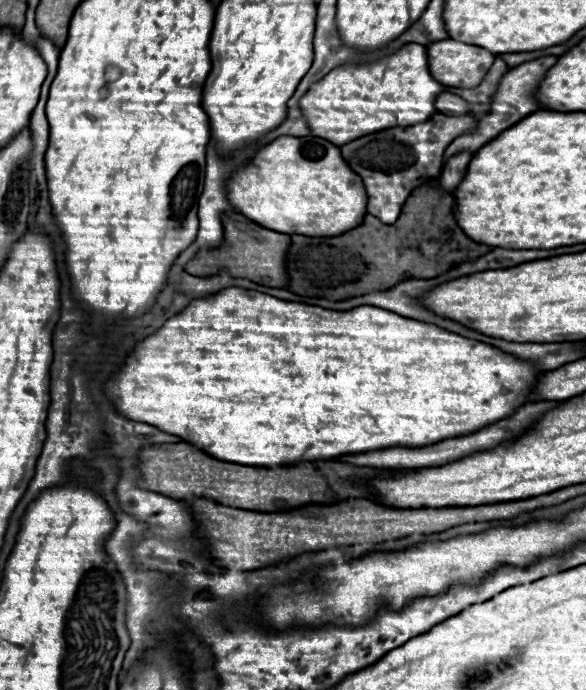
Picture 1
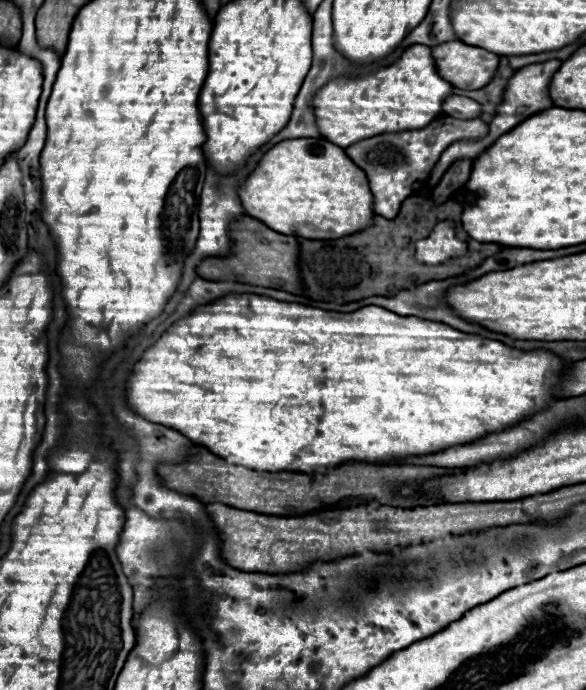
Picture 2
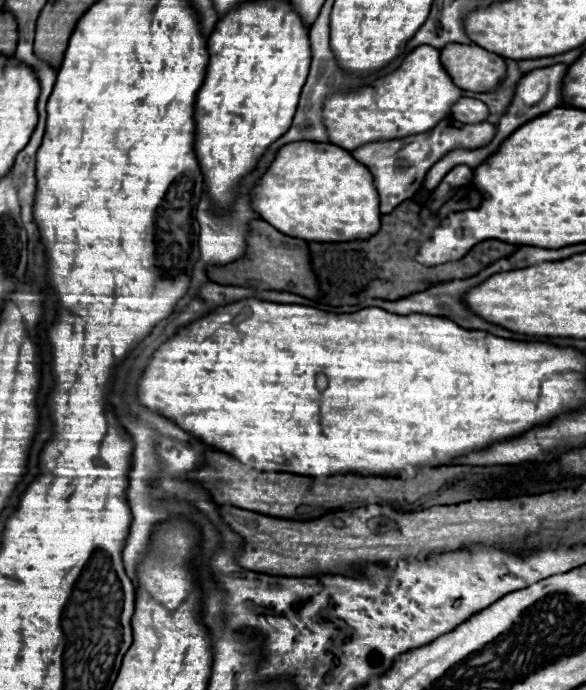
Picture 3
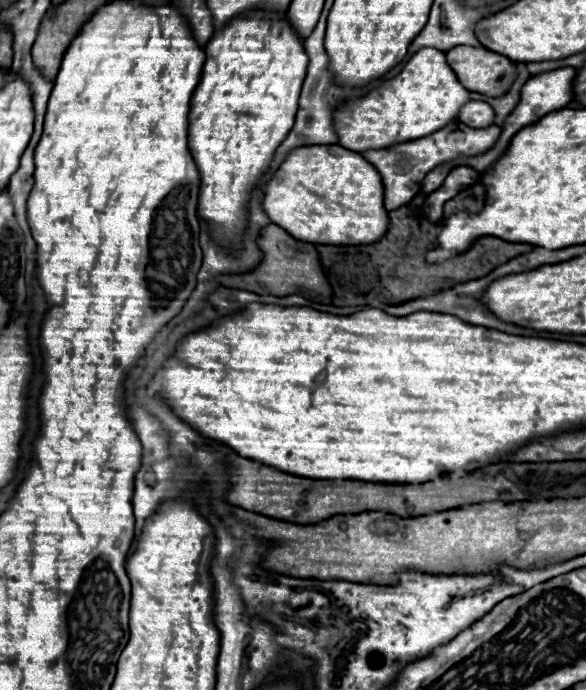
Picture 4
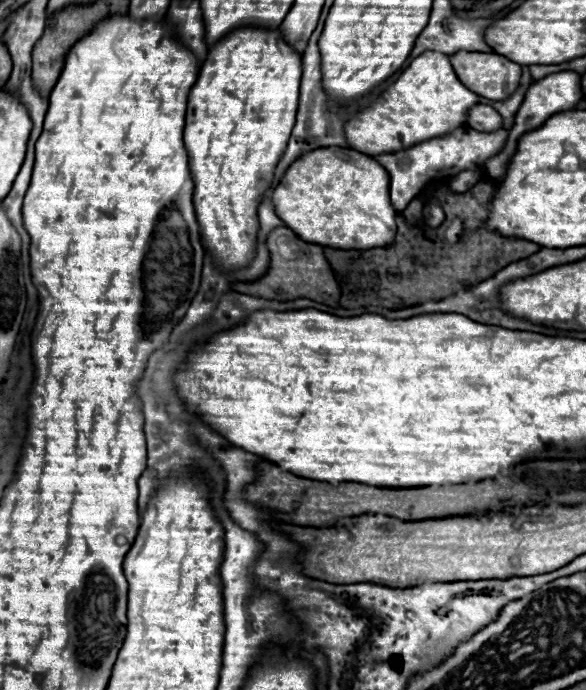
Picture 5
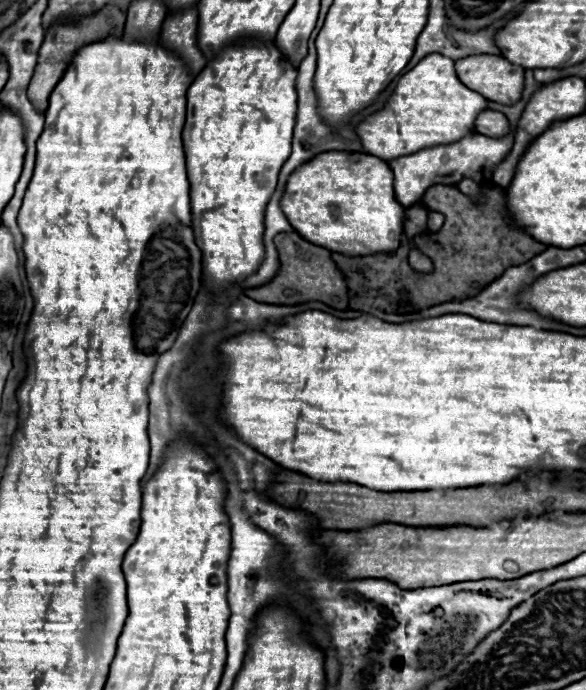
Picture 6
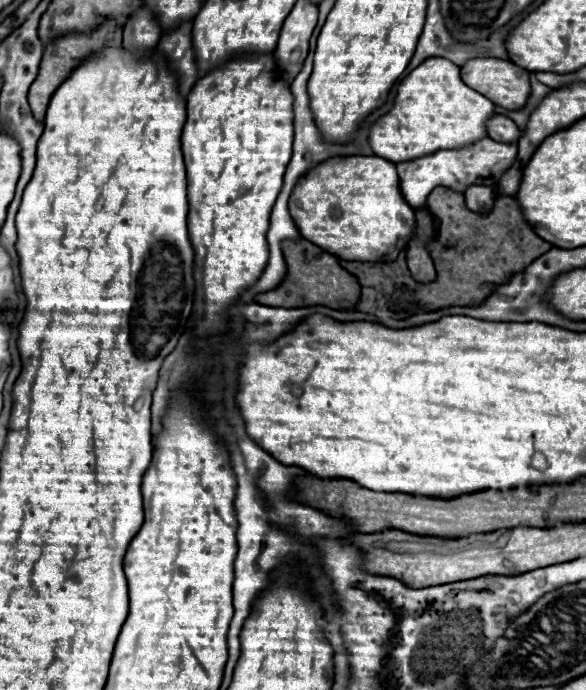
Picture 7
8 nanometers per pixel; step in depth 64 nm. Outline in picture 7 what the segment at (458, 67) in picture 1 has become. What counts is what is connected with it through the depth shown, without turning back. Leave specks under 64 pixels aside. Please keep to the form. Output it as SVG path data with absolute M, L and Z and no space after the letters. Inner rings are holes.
M474 58L462 68L462 80L506 110L520 110L530 96L528 70L498 58Z

